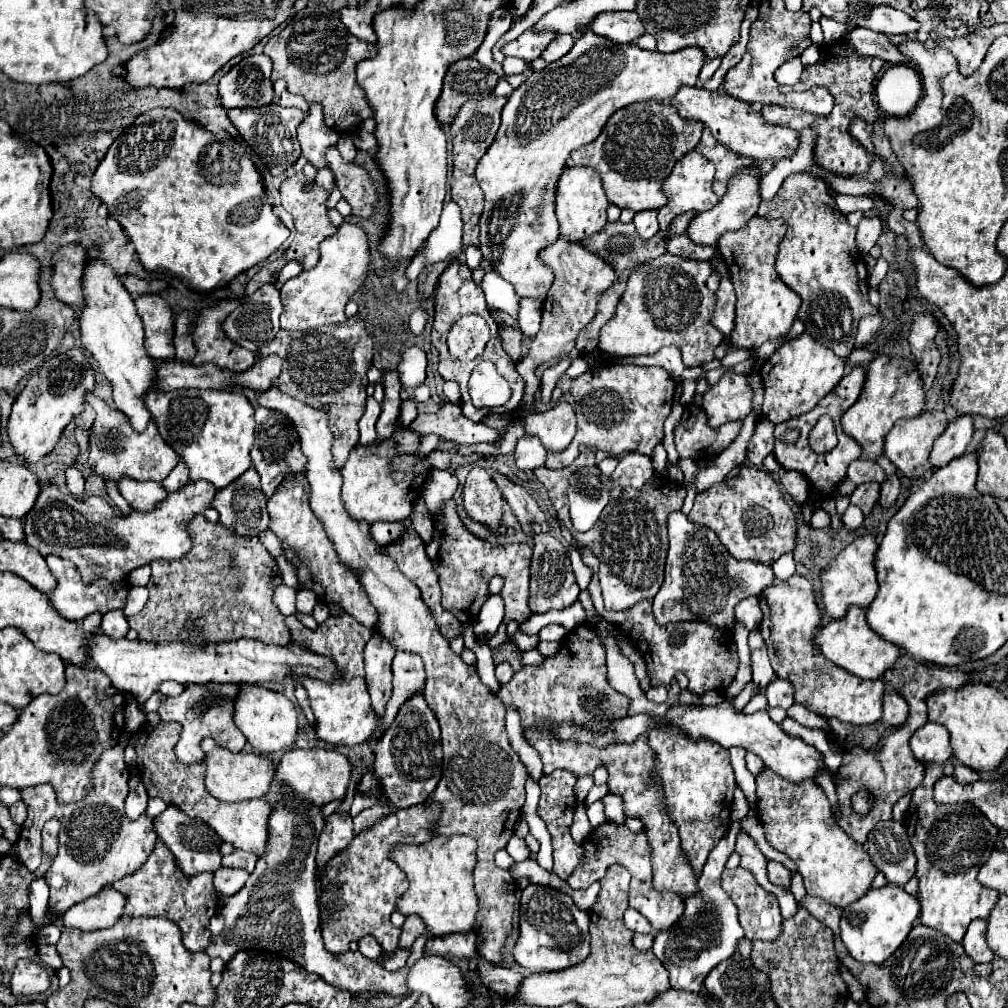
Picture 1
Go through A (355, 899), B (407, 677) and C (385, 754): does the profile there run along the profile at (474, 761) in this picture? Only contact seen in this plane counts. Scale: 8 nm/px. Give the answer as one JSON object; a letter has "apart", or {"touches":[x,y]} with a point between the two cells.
{"A":{"touches":[436,818]},"B":{"touches":[422,663]},"C":{"touches":[439,740]}}

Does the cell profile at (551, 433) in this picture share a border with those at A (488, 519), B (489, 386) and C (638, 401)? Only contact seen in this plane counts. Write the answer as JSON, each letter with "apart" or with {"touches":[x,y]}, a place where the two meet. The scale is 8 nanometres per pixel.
{"A":"apart","B":"apart","C":{"touches":[565,447]}}

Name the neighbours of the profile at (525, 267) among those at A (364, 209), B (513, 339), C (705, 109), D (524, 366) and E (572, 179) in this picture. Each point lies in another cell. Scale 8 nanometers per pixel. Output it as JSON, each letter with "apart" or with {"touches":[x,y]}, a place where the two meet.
{"A":"apart","B":"apart","C":{"touches":[678,88]},"D":{"touches":[547,266]},"E":{"touches":[553,203]}}

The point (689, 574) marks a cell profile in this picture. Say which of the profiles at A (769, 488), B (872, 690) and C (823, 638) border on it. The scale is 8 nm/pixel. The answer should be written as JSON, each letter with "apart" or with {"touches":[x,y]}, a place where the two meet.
{"A":{"touches":[724,545]},"B":{"touches":[767,587]},"C":"apart"}

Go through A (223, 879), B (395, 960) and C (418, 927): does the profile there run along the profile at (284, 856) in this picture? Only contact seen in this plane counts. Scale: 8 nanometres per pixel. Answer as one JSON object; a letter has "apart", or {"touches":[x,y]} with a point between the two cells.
{"A":{"touches":[231,895]},"B":{"touches":[401,967]},"C":{"touches":[416,939]}}

